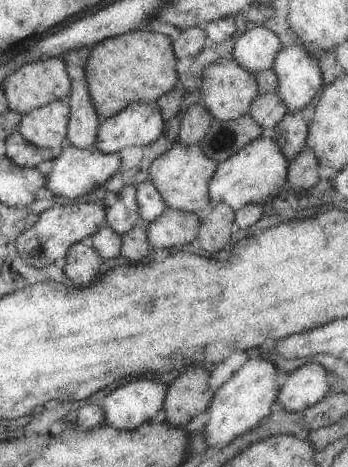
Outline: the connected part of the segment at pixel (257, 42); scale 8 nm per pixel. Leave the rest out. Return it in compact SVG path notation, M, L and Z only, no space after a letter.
M254 26L254 28L247 28L236 38L229 59L254 75L271 68L274 56L281 48L276 34L272 34L266 28Z

